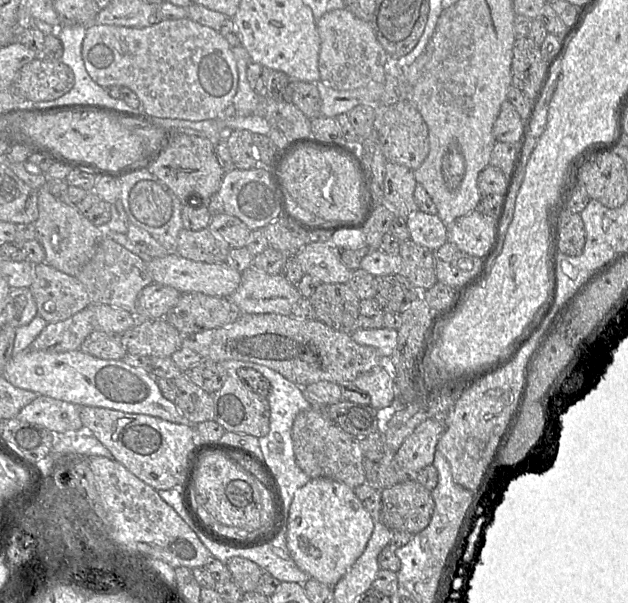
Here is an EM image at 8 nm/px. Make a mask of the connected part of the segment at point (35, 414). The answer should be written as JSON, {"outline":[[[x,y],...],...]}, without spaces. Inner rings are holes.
{"outline":[[[38,395],[36,399],[20,410],[16,418],[38,424],[52,432],[77,431],[82,429],[82,422],[80,419],[80,408],[82,406],[84,405],[78,405],[48,396]]]}

